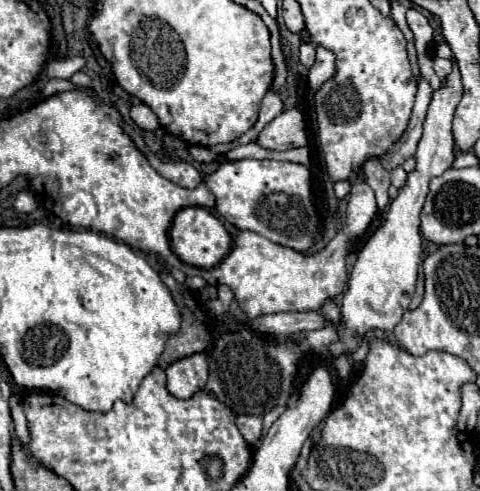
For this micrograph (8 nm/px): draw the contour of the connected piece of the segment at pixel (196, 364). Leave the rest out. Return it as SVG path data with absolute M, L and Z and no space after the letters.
M193 354L187 358L177 360L167 370L167 390L181 400L191 398L195 392L199 392L209 376L207 358L205 354Z

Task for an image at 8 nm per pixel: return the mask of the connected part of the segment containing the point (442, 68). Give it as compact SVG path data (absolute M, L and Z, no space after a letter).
M435 58L435 72L441 78L441 82L445 82L445 78L449 76L449 72L453 70L453 62L451 60L443 60L443 58Z

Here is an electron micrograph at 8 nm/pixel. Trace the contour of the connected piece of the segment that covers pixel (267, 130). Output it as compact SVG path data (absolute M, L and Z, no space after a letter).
M297 108L279 114L269 122L257 136L255 144L267 150L287 150L307 146L307 136L303 130L303 116Z

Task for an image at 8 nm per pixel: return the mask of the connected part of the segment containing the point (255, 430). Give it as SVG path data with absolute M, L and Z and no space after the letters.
M241 414L241 416L235 418L235 422L237 422L237 428L239 428L241 436L247 440L247 444L255 446L259 442L259 438L261 438L261 432L263 432L261 418L259 416L245 416L245 414Z

